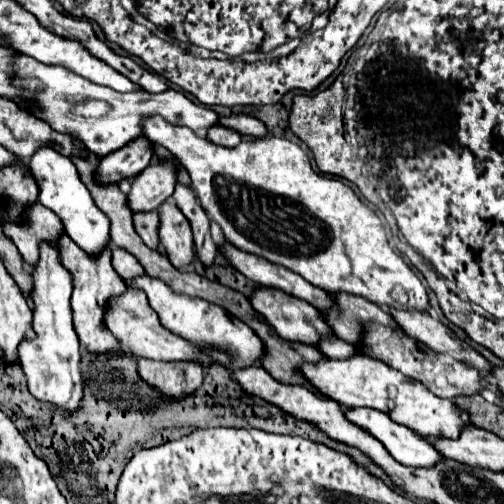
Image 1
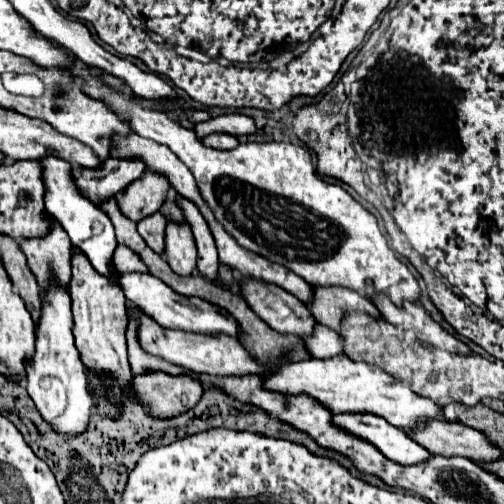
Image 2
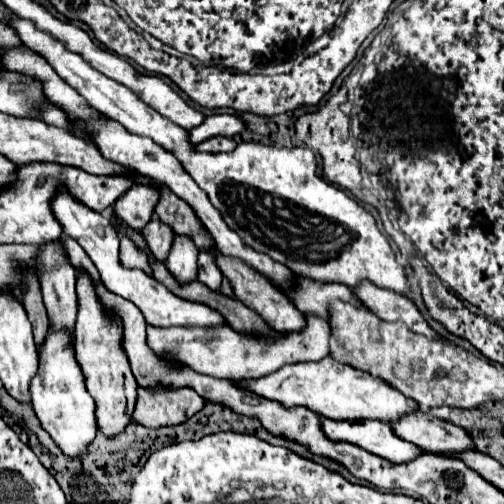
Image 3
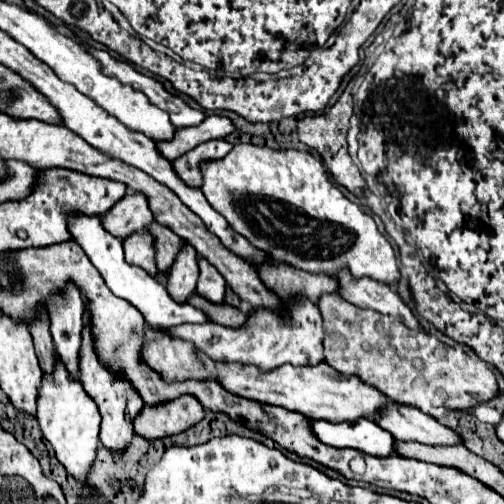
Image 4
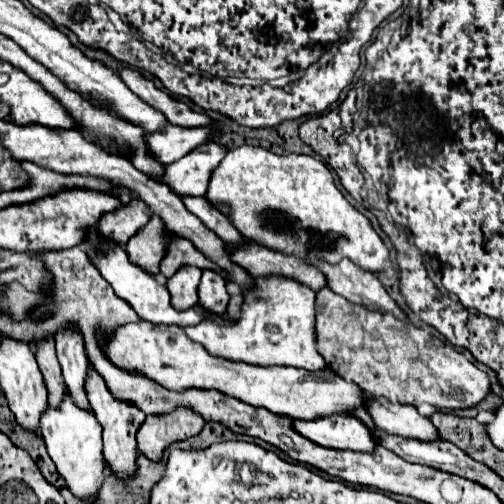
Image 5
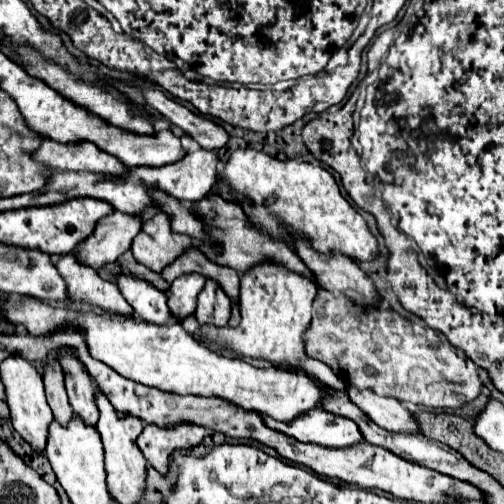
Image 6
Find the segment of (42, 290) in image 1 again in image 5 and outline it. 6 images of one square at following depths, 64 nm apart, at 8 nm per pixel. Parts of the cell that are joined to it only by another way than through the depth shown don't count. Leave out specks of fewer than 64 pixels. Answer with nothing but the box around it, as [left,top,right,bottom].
[42,392,104,500]

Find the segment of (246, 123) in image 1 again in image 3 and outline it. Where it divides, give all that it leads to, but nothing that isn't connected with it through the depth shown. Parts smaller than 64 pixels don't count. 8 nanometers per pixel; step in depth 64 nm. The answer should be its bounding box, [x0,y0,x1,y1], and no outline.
[190,114,246,146]

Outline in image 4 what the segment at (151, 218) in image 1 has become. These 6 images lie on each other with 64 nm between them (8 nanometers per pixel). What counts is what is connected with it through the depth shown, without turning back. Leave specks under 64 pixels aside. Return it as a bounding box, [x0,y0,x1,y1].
[150,224,186,274]

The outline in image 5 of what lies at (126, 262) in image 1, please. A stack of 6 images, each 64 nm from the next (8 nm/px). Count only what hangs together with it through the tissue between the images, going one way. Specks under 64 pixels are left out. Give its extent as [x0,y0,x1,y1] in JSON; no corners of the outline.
[126,216,172,274]

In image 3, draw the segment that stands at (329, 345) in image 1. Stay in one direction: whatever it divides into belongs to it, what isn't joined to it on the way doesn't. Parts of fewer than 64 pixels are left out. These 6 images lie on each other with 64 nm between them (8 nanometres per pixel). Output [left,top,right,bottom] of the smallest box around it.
[148,314,330,380]

